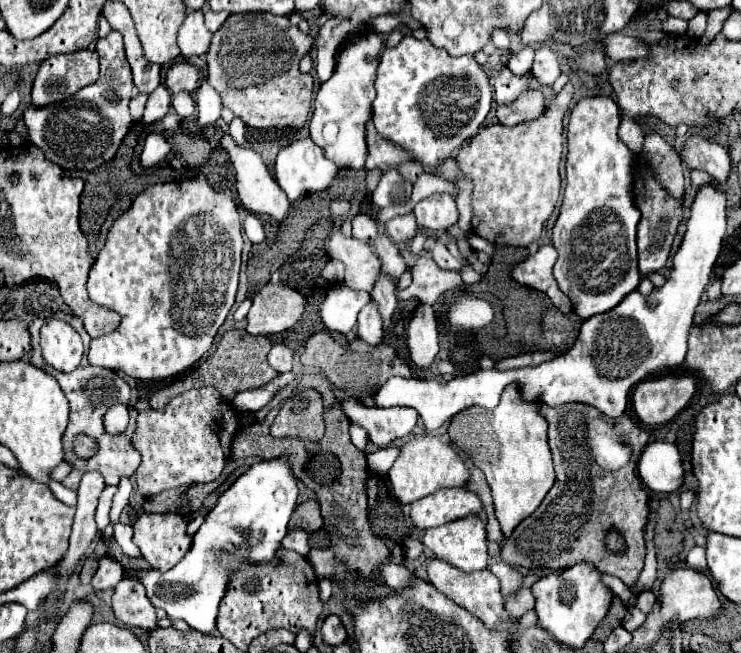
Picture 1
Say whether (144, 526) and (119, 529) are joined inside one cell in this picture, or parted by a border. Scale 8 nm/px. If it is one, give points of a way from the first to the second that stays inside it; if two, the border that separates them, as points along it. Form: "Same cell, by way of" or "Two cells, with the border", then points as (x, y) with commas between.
Two cells, with the border (133, 526), (133, 541), (134, 544), (136, 544), (136, 546), (141, 550), (143, 558)

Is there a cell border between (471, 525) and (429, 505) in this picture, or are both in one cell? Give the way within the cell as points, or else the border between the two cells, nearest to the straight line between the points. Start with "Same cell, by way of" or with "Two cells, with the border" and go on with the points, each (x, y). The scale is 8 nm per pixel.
Two cells, with the border (425, 531), (428, 531), (428, 528), (435, 528), (438, 526), (449, 524), (454, 520), (459, 520), (460, 518), (469, 516), (470, 514), (482, 514)

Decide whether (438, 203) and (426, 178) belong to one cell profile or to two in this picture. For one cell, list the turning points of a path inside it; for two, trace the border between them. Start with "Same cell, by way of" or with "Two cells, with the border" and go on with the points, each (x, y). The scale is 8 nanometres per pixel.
Two cells, with the border (412, 212), (414, 206), (420, 200), (432, 194), (448, 193), (450, 196), (455, 197)

